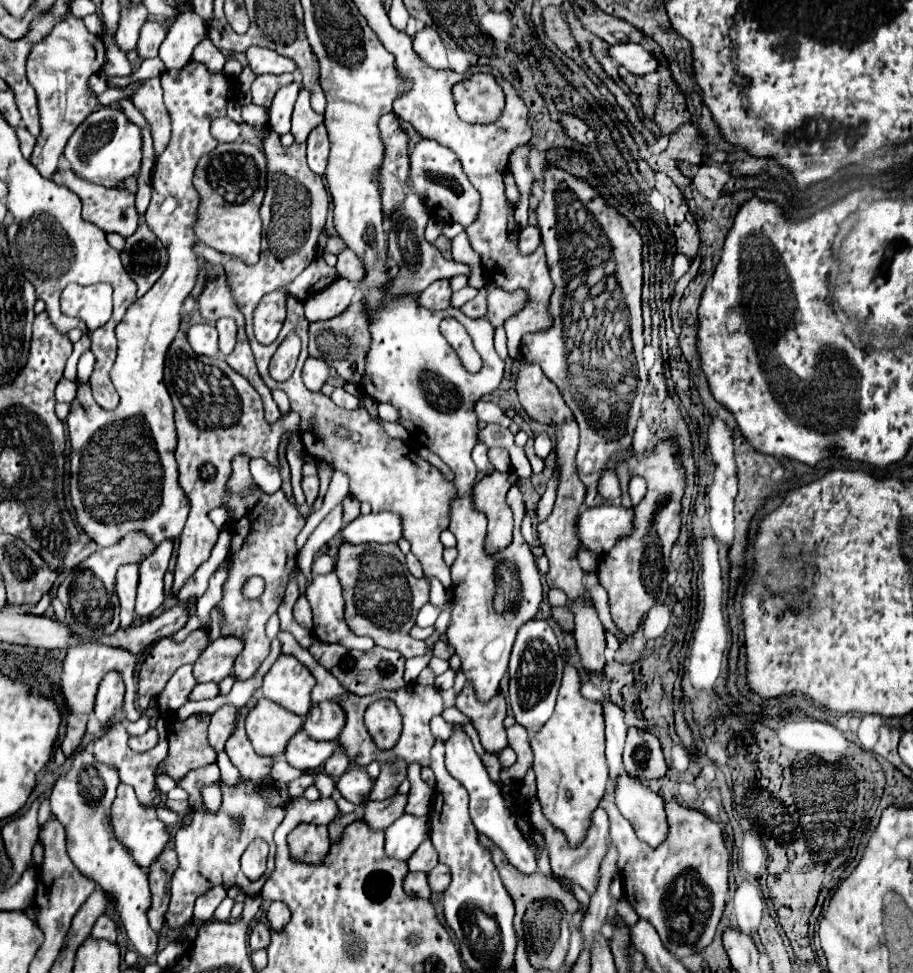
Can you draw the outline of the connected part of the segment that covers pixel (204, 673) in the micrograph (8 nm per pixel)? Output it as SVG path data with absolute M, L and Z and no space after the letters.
M217 638L211 642L205 652L193 664L193 676L197 682L221 682L231 674L237 654L241 652L243 642L237 638Z

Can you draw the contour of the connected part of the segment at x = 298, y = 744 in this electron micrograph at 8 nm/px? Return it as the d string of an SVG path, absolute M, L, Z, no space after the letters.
M299 730L289 740L285 748L285 758L293 768L317 770L335 752L335 748L337 748L337 742L315 742L315 740L309 740L305 732Z

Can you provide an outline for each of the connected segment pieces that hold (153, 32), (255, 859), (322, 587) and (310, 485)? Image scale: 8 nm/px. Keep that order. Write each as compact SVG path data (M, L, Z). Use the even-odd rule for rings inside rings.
M145 22L141 28L141 38L137 44L137 54L141 60L155 58L159 54L159 46L165 40L165 30L159 22Z
M261 838L253 840L247 846L247 850L241 856L241 870L249 880L259 880L263 876L265 864L267 864L267 854L269 854L269 846Z
M335 574L315 576L305 596L313 608L313 634L321 642L341 644L355 650L369 650L375 646L371 638L359 638L349 630L343 616L345 600L339 578Z
M305 476L303 478L303 492L309 504L313 504L319 496L319 478L317 476Z

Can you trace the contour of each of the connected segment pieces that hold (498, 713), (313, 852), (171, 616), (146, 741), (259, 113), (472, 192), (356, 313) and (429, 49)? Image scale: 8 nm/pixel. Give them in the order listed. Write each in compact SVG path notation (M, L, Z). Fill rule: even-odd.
M467 682L463 692L457 696L455 706L471 720L485 752L499 754L509 746L507 734L503 728L503 718L505 718L503 694L497 694L489 704L481 704L473 696L473 688L469 688L469 682Z
M301 822L287 838L289 854L295 862L319 866L323 864L325 856L329 854L329 840L327 828L317 824Z
M175 604L165 610L161 616L143 622L141 626L131 626L129 630L117 630L117 636L105 636L109 644L125 644L133 654L151 646L159 638L171 638L177 630L181 630L189 620L189 612L185 606Z
M151 726L145 734L141 736L131 736L129 738L129 748L135 752L147 752L157 744L157 730Z
M249 104L249 106L243 106L241 108L241 114L243 114L243 120L251 126L261 126L261 124L267 124L267 114L263 108L257 108L255 104Z
M421 138L413 150L411 150L411 186L415 194L421 198L421 202L429 208L429 212L445 212L453 222L463 224L465 228L477 218L479 208L479 192L469 182L467 174L461 168L461 162L457 160L455 152L437 140Z
M361 300L349 304L345 312L339 316L325 320L325 322L313 322L309 326L309 356L331 360L329 366L337 370L339 376L345 376L347 382L357 384L361 380L361 372L365 370L365 352L369 348L369 320L365 320L365 304Z
M423 28L421 32L415 34L415 38L413 38L413 50L421 56L421 60L425 60L427 66L437 68L437 70L449 68L445 44L441 42L439 34L433 28Z

